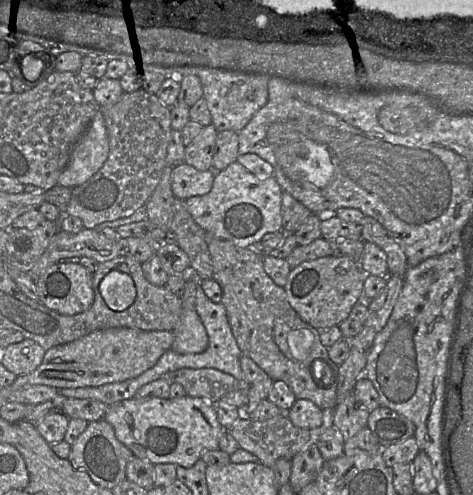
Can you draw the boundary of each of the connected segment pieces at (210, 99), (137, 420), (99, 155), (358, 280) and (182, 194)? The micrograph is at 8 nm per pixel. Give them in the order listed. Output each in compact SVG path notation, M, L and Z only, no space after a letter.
M176 68L177 74L181 75L181 81L187 76L195 76L201 82L202 90L203 90L203 102L207 106L210 115L211 115L211 126L216 130L217 133L221 132L233 132L235 134L239 134L243 129L247 127L247 125L254 119L254 117L258 114L258 112L268 103L269 100L269 82L271 78L277 77L269 77L266 75L253 75L253 74L242 74L242 73L234 73L228 71L220 71L214 69L204 69L204 68Z
M188 395L179 398L126 399L107 408L107 423L113 428L116 439L125 446L127 462L139 459L151 465L173 464L176 467L190 468L209 450L219 449L219 440L224 429L217 419L215 405Z
M99 109L82 139L74 146L59 186L77 187L87 182L105 163L109 141L103 110Z
M327 255L292 268L283 288L289 304L301 319L317 330L325 330L339 325L353 306L363 300L365 275L358 261L348 256Z
M178 164L171 170L172 193L182 201L205 195L212 187L214 176L211 170L201 172L188 165Z

